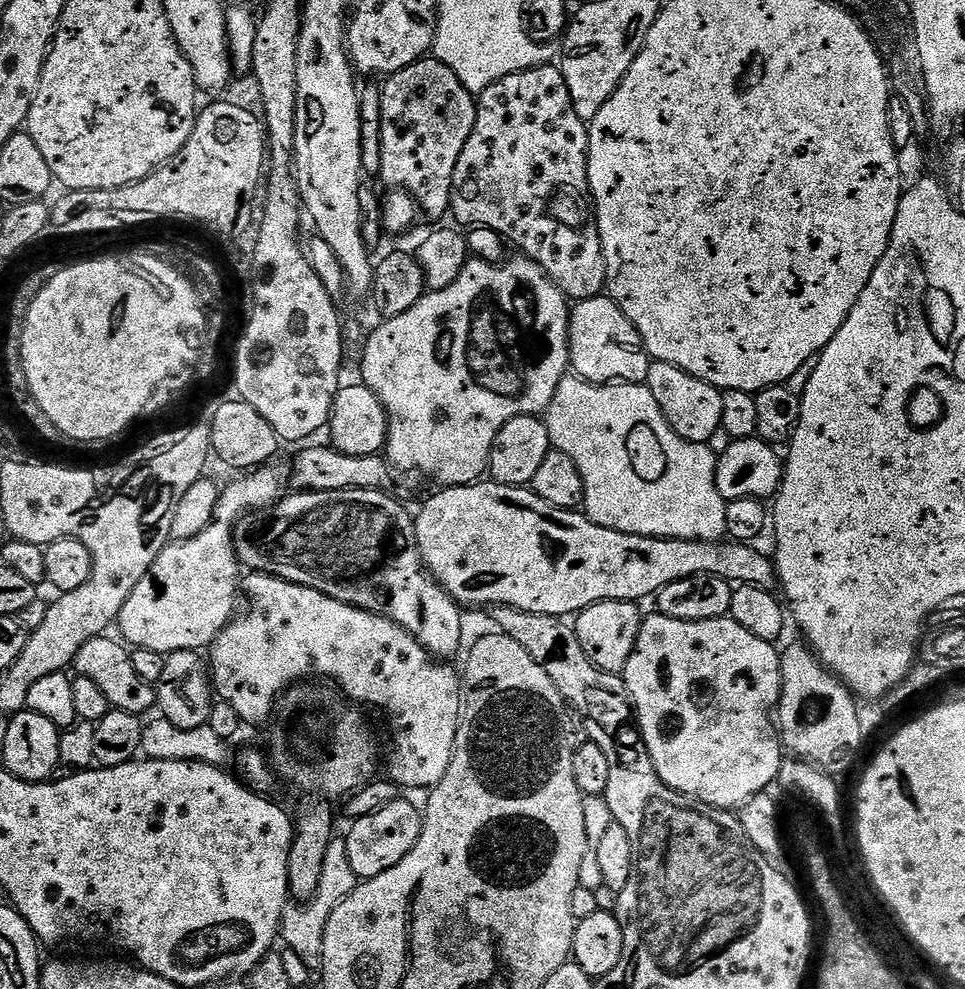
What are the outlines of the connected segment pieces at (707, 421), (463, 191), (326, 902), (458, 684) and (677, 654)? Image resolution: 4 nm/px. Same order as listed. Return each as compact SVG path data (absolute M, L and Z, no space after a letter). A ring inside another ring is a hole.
M661 360L650 364L646 383L650 394L654 394L654 402L658 402L658 410L662 410L666 422L674 430L674 434L678 434L678 438L686 438L686 442L695 444L707 444L714 430L721 427L724 397L721 389L694 378L686 370L678 370L678 366L670 366Z
M555 63L510 74L479 93L474 130L458 158L458 166L454 166L451 215L456 215L455 223L465 229L485 228L509 240L517 253L533 260L572 302L592 299L605 291L604 251L599 242L587 244L577 229L564 226L550 216L549 201L561 190L584 190L587 186L588 124L574 114L566 78L562 78Z
M333 839L332 845L326 850L322 866L322 882L318 882L316 897L303 906L289 906L284 909L284 918L280 921L283 947L298 954L311 970L319 969L324 963L324 931L326 922L330 922L330 914L334 914L338 905L355 890L357 883L358 878L346 854L346 839Z
M263 574L245 575L242 580L242 592L243 595L245 592L245 594L252 599L252 605L249 606L248 613L246 613L245 616L237 615L232 623L227 624L214 638L214 642L210 645L210 653L212 652L212 658L210 656L210 675L211 685L215 695L219 697L221 701L229 703L230 706L237 711L241 721L243 721L245 725L260 724L268 715L271 717L282 693L289 686L295 685L297 682L307 681L309 678L316 678L312 676L325 676L326 679L333 680L333 682L328 682L335 685L349 701L355 702L360 706L369 704L370 707L377 708L380 712L385 712L385 714L388 715L389 726L392 727L394 731L400 732L393 738L392 749L388 752L387 779L404 790L407 790L407 788L424 788L423 790L431 790L436 787L438 782L442 782L446 770L450 770L450 758L454 754L456 731L460 725L460 702L462 699L462 680L458 675L457 669L455 672L455 670L448 665L451 663L437 662L402 626L398 626L394 622L390 622L381 616L363 612L360 608L338 602L334 598L330 598L326 594L322 594L313 588L307 588L301 584L291 584L289 580L281 580L279 576L266 576Z
M659 614L643 617L638 640L626 662L622 679L625 686L628 687L628 698L631 700L634 709L635 723L637 725L640 723L638 735L647 746L656 772L662 778L662 782L666 782L666 786L670 786L684 796L691 796L694 800L700 800L703 804L710 805L711 808L736 810L768 790L763 790L763 788L773 787L777 783L782 761L782 754L780 754L780 752L782 753L782 741L778 735L777 725L774 723L774 713L777 711L780 702L782 674L780 673L781 653L778 648L776 652L776 647L777 645L771 640L754 638L754 634L750 634L750 630L742 630L742 626L738 626L738 622L734 622L731 618L686 622Z

